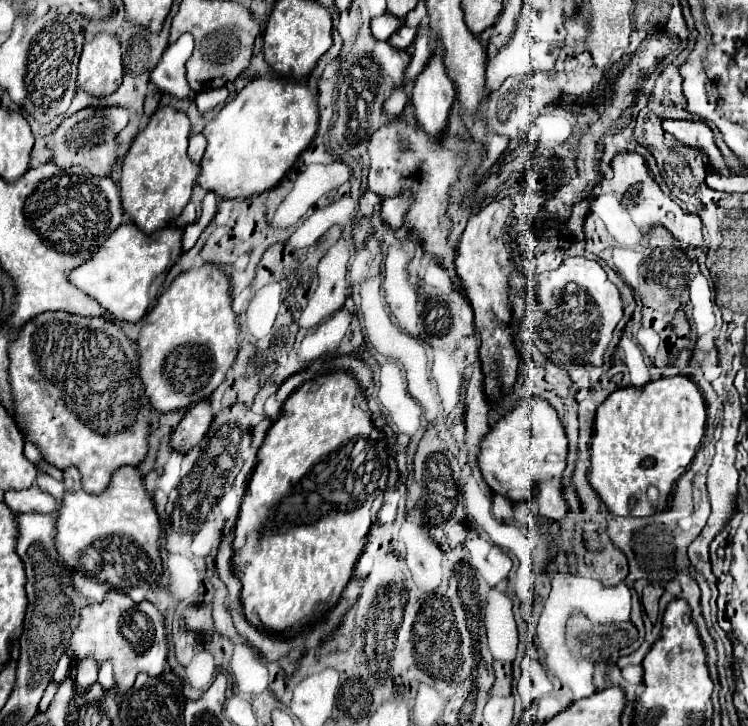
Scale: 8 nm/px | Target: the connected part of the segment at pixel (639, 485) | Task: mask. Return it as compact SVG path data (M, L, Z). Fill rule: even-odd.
M672 376L652 380L642 388L620 388L612 392L596 410L594 436L590 444L590 484L616 516L646 516L654 512L646 502L646 488L654 484L660 490L660 504L666 504L674 482L692 462L706 428L706 402L700 388L688 376Z

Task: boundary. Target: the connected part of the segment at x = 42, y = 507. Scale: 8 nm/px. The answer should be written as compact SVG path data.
M36 486L28 488L28 490L6 490L4 502L16 514L22 514L22 512L46 514L46 512L58 512L60 510L60 502Z

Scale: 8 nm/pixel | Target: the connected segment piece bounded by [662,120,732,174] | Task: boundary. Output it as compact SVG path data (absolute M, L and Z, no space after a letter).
M664 120L662 126L664 126L664 130L666 130L668 134L672 134L678 142L682 142L682 144L698 150L698 152L706 158L710 170L714 170L714 172L718 172L718 174L732 174L730 168L726 166L722 154L720 154L718 146L714 144L712 130L710 130L704 122Z

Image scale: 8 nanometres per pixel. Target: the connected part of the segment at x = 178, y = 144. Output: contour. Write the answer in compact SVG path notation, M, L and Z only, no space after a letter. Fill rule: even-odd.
M170 106L158 108L148 126L134 138L124 164L122 164L122 206L134 224L152 234L154 230L166 228L176 220L182 208L190 202L192 188L198 178L198 166L188 158L188 138L190 138L190 120L184 112L178 112Z

